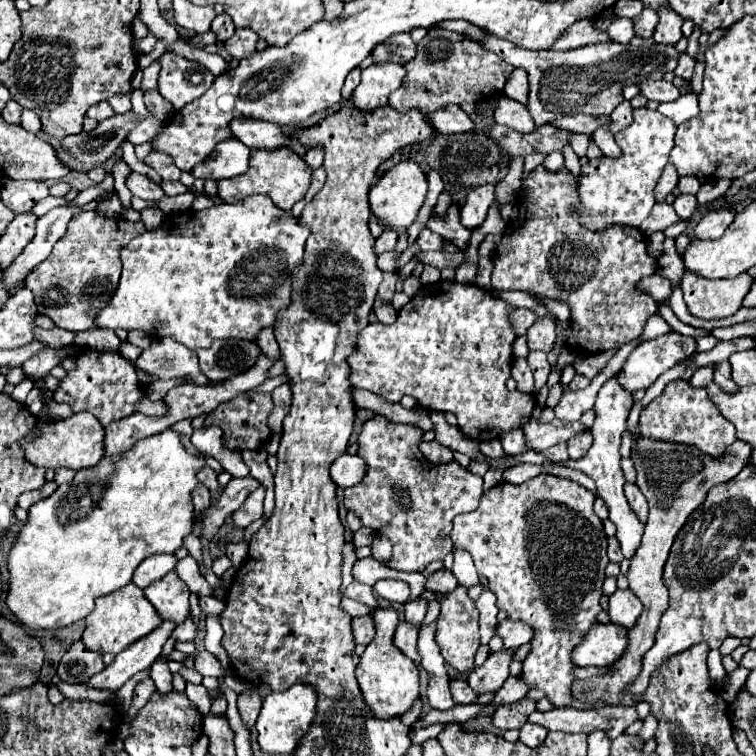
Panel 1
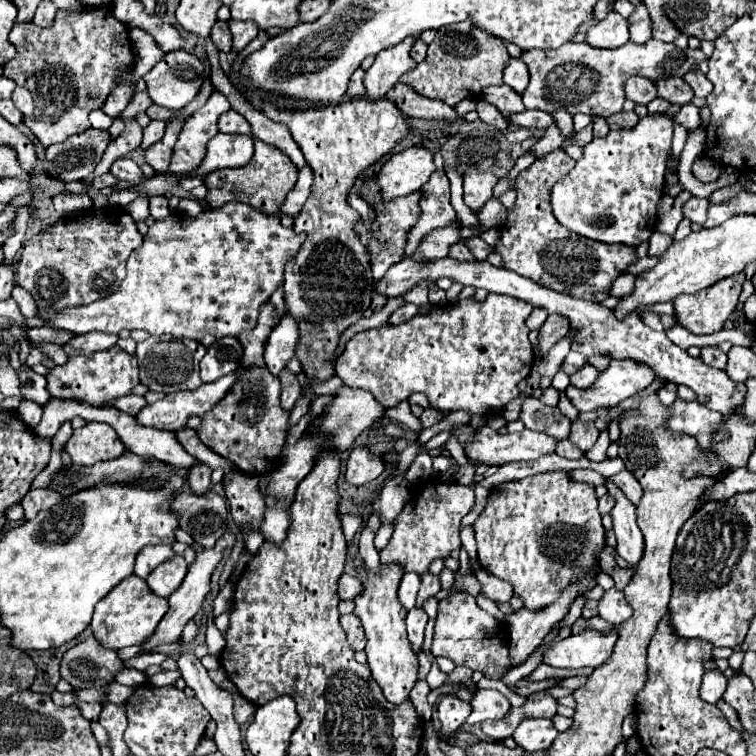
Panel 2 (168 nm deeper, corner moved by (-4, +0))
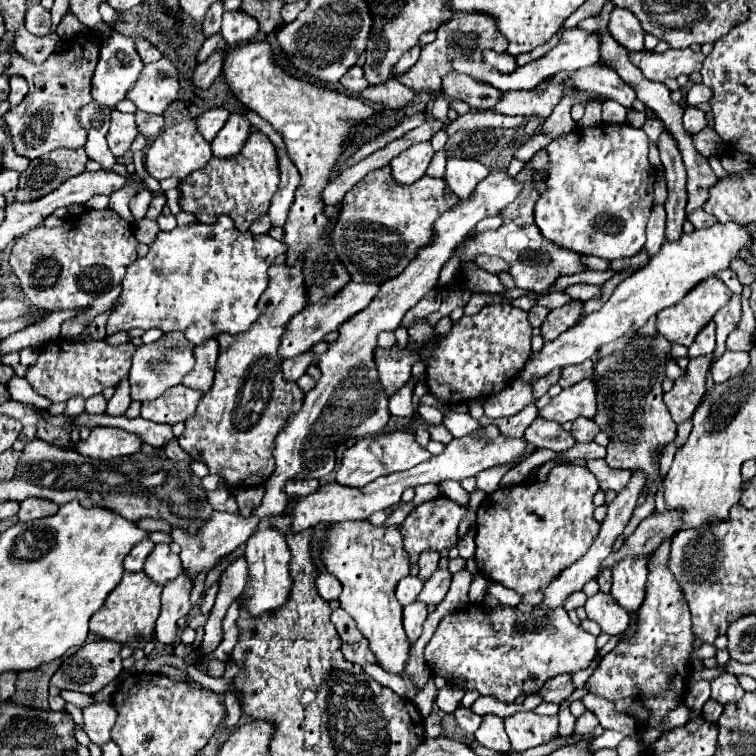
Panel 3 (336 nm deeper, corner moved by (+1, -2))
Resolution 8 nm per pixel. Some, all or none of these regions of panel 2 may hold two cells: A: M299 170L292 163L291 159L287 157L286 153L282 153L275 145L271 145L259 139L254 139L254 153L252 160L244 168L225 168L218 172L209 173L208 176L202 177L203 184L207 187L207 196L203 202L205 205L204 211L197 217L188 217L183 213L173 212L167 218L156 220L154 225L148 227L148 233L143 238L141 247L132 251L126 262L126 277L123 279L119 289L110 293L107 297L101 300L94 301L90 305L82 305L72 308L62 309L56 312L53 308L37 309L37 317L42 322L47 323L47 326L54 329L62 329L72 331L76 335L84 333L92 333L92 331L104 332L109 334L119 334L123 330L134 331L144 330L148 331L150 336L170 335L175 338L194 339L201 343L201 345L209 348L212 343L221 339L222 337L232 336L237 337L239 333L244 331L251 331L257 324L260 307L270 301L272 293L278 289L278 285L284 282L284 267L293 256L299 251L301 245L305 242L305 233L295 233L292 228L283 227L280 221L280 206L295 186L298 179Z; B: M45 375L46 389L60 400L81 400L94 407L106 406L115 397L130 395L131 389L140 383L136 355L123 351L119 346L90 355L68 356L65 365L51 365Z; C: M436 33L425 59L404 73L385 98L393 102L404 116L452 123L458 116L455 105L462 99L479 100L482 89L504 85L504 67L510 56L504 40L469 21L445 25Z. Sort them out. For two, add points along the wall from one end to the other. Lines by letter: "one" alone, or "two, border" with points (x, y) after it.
A: two, border (205, 207), (216, 208), (229, 201), (244, 202), (265, 214), (276, 213), (278, 215)
B: one
C: two, border (399, 82), (405, 82), (422, 96), (438, 98), (454, 108)

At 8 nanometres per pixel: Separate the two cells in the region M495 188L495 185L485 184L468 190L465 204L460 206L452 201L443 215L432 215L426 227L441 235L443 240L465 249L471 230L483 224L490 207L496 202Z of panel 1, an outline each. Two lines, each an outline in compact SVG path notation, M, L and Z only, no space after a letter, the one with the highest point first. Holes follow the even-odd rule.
M485 184L468 190L465 204L460 206L460 220L464 227L473 230L483 224L490 207L496 202L495 188L495 185Z
M456 201L450 203L443 215L432 215L426 227L461 250L465 249L471 237L471 230L461 224L460 205Z

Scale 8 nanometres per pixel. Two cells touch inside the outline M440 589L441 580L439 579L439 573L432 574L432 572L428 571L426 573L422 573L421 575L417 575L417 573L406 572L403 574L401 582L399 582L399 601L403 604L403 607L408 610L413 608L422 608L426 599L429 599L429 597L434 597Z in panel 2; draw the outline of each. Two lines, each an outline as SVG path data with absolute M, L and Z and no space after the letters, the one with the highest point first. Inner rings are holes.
M428 571L420 575L421 585L418 591L418 597L416 601L416 608L422 608L423 603L429 597L434 597L441 589L441 580L439 579L439 573L432 574Z
M406 572L403 574L401 582L399 582L398 596L400 603L405 609L416 608L416 601L418 591L421 585L420 575L413 572Z

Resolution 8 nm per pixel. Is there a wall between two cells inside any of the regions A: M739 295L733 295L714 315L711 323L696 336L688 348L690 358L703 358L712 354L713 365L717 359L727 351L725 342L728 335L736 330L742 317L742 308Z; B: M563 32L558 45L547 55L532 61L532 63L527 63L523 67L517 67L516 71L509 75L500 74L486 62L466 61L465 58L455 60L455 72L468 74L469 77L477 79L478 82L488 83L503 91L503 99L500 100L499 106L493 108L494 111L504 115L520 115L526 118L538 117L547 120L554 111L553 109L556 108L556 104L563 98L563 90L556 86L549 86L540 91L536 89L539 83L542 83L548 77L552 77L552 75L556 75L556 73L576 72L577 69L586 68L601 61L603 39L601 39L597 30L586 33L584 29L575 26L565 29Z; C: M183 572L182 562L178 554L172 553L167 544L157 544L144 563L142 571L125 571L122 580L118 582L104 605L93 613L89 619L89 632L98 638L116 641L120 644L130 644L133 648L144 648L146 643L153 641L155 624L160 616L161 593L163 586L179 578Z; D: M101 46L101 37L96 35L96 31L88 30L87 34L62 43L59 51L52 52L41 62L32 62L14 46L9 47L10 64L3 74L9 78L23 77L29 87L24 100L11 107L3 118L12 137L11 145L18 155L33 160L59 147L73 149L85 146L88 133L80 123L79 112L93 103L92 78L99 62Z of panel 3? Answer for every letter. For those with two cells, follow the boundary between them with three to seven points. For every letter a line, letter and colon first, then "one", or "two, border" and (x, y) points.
A: two, border (713, 319), (716, 343), (712, 353)
B: two, border (535, 89), (506, 90), (503, 92)
C: two, border (143, 569), (143, 572), (152, 581), (162, 586)
D: one

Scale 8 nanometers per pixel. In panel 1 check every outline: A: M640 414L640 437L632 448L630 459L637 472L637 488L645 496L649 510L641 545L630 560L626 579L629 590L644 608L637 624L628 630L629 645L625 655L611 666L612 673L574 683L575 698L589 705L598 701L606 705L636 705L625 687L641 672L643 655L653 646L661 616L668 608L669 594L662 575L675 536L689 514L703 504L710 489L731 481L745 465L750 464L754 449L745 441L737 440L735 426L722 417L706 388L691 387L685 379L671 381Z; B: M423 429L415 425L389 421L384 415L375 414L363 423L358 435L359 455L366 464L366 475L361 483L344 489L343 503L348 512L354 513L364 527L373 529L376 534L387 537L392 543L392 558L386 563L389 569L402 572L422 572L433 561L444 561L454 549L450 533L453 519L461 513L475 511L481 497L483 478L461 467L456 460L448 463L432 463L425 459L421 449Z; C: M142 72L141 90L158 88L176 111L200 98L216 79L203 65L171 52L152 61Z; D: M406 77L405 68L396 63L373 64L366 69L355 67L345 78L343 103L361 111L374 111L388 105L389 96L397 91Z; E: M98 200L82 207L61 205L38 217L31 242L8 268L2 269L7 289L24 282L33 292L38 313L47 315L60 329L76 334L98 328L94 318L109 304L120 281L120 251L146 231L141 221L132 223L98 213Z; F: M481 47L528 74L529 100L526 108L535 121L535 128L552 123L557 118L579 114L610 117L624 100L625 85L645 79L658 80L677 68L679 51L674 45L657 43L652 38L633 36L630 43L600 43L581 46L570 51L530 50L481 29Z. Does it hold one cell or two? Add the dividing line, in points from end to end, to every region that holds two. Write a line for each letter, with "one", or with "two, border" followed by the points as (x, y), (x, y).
A: two, border (640, 436), (654, 440), (689, 444), (714, 457), (721, 456), (736, 440)
B: one
C: two, border (160, 58), (160, 66), (157, 73), (158, 87)
D: two, border (362, 71), (358, 85), (351, 93), (350, 103)
E: two, border (96, 209), (84, 209), (75, 215), (48, 255), (24, 277), (24, 281)
F: one

